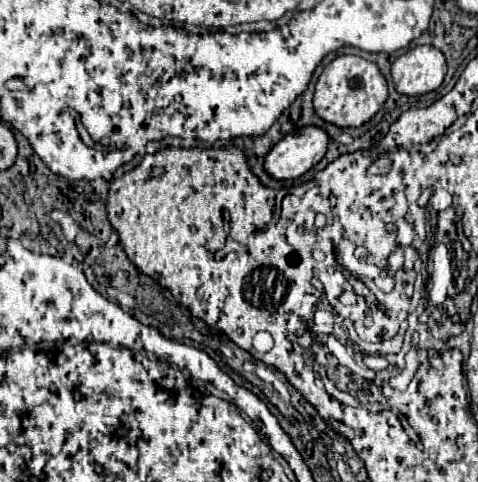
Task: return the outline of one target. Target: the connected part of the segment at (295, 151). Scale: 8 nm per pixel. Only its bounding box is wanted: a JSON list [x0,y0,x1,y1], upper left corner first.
[265,127,329,179]

